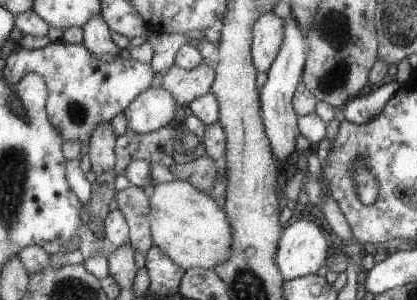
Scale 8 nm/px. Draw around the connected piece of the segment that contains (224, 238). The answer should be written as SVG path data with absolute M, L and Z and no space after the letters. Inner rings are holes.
M189 182L157 184L149 197L149 226L153 245L160 248L182 269L214 269L230 256L233 228L225 210L210 198L208 192L194 188Z

